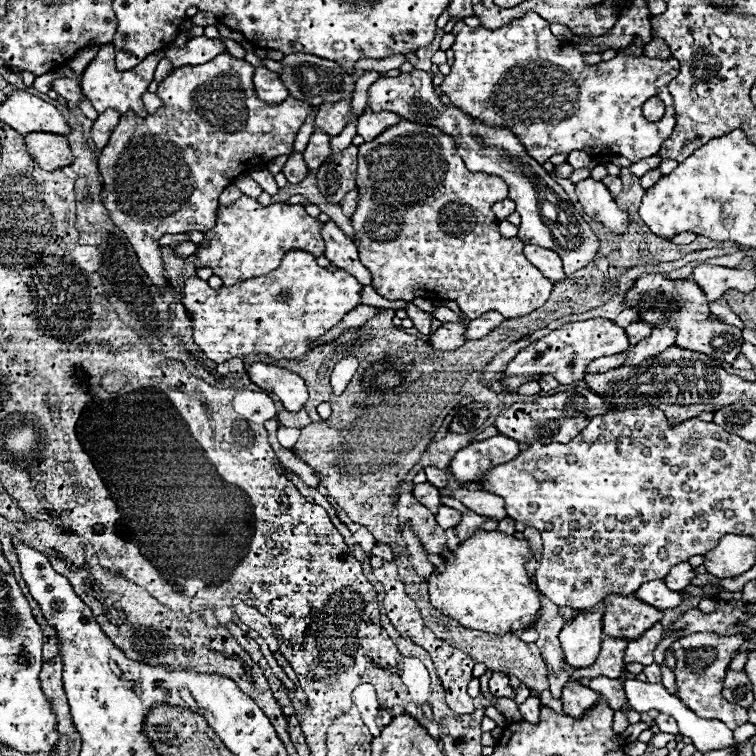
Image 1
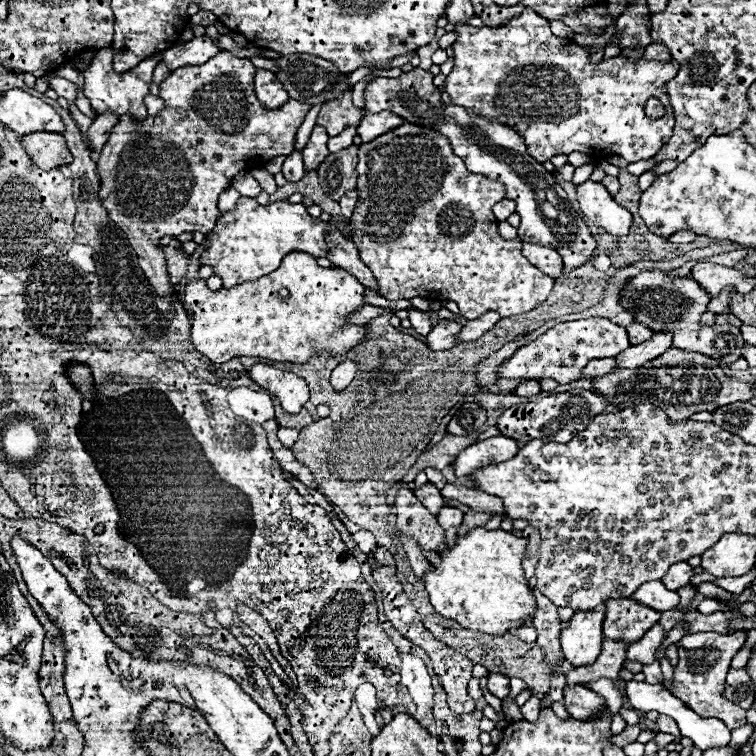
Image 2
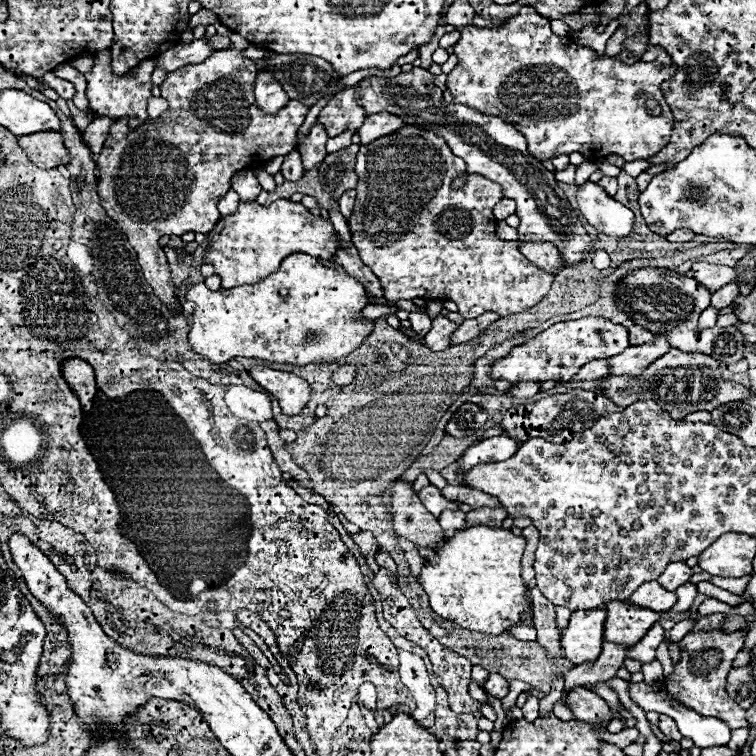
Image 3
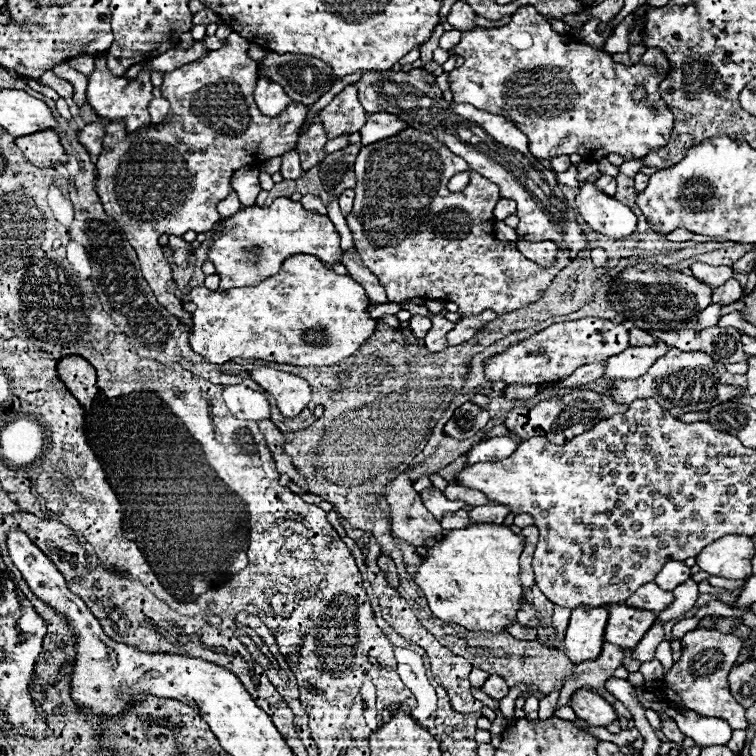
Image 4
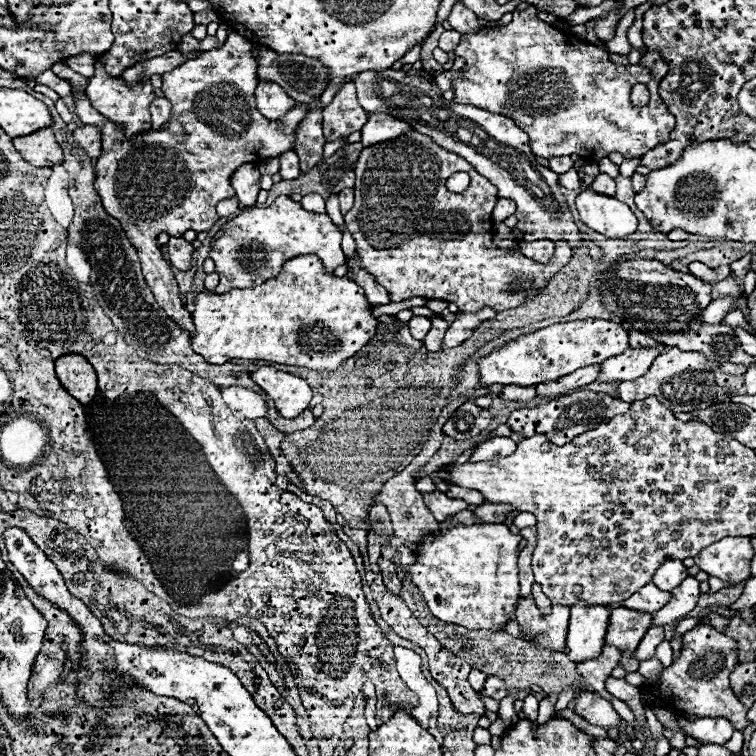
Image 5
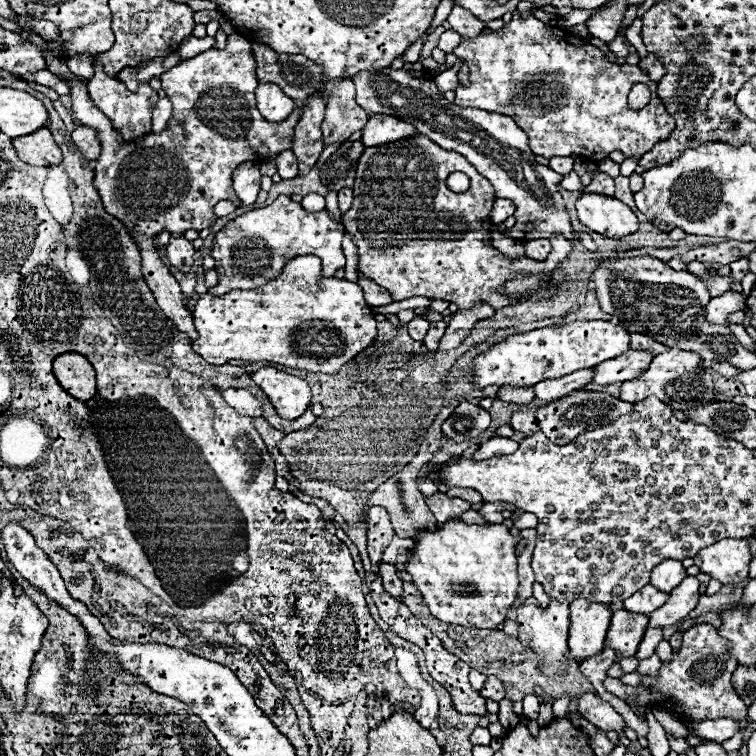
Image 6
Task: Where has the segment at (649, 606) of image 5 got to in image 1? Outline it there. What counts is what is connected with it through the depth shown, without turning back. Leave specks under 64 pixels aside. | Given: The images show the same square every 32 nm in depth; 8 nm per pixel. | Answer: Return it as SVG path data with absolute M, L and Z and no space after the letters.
M652 580L652 582L642 584L636 590L636 598L640 598L642 602L646 602L658 610L670 610L670 608L680 606L680 602L682 602L682 596L678 592L668 590L664 580Z

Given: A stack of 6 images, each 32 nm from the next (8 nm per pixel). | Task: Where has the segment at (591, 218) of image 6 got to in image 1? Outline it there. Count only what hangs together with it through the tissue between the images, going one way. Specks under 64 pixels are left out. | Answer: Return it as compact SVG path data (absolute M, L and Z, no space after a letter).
M586 178L576 184L576 194L582 204L582 210L598 224L606 226L614 234L624 234L628 228L630 216L620 210L608 192L608 188L592 178Z

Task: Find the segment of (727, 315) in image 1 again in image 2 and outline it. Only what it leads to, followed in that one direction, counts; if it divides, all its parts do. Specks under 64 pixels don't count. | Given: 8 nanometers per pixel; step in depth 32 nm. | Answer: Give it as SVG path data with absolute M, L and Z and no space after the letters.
M726 286L718 296L714 296L710 300L710 310L714 310L716 314L730 314L728 312L728 304L730 304L730 294L736 292L734 286Z

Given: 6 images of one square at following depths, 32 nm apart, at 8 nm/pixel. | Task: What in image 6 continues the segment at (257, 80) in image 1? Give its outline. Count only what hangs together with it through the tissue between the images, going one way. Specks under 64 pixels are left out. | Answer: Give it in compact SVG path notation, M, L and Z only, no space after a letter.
M260 84L256 88L256 102L260 114L268 122L282 122L296 108L294 100L288 98L276 84Z

